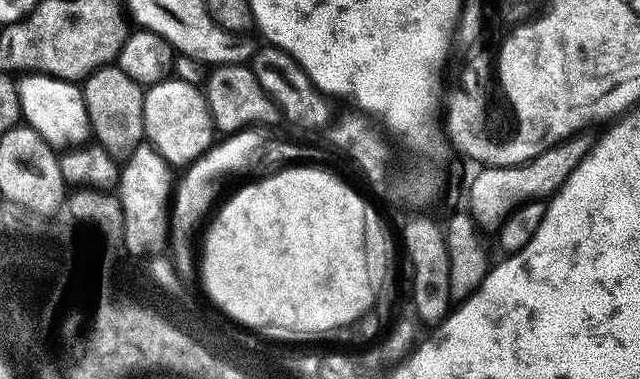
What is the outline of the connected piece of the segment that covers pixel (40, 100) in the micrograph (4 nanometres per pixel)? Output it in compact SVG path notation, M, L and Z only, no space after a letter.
M26 74L21 79L16 84L21 119L36 130L46 144L55 150L75 150L91 139L88 110L77 83L39 74Z

